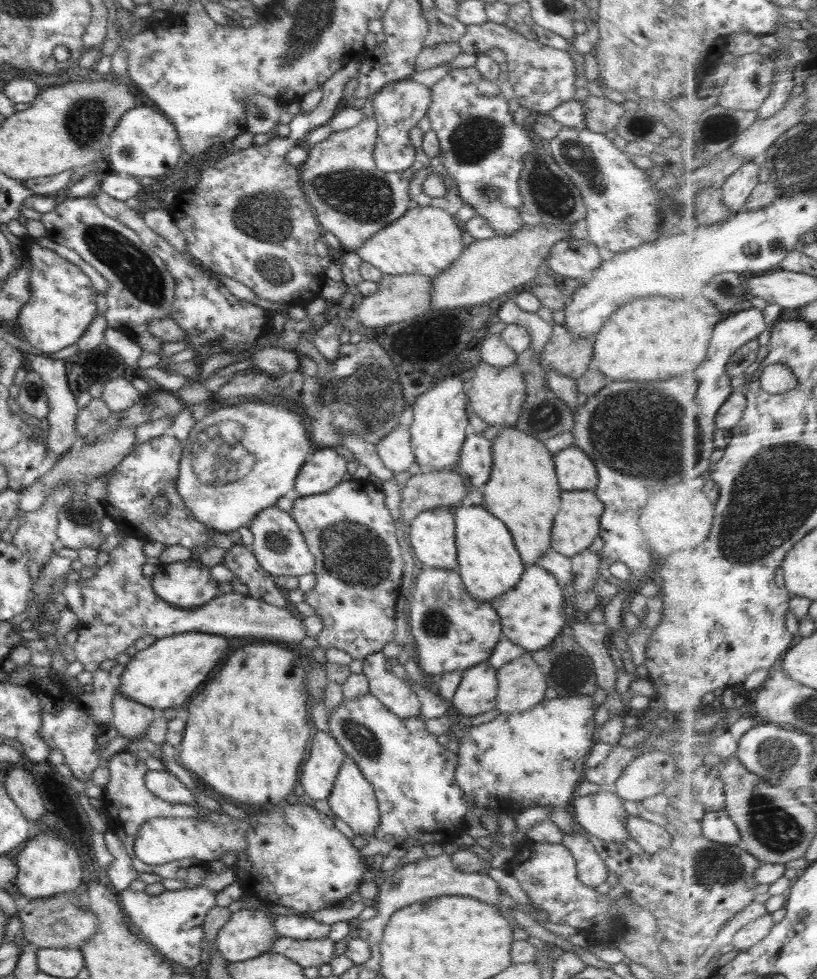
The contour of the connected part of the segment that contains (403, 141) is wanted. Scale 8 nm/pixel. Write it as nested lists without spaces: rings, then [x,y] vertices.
[[[410,78],[398,82],[392,82],[386,87],[375,92],[370,99],[373,104],[373,117],[377,122],[378,142],[374,148],[375,165],[382,170],[382,172],[400,172],[410,168],[415,161],[415,150],[410,142],[409,134],[411,128],[416,127],[418,121],[427,116],[428,105],[431,103],[430,89],[418,82],[412,81]]]

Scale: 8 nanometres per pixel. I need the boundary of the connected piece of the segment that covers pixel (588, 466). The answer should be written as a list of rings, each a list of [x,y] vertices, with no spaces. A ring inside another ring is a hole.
[[[576,445],[552,454],[561,491],[593,491],[598,485],[594,462]]]

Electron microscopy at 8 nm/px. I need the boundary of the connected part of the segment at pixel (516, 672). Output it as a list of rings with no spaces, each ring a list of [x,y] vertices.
[[[526,652],[497,669],[497,699],[495,707],[501,713],[521,713],[544,699],[547,688],[544,673]]]

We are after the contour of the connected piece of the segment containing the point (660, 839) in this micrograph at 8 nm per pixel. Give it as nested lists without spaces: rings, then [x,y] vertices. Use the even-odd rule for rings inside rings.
[[[629,815],[626,826],[629,836],[648,854],[659,853],[672,840],[671,832],[667,830],[665,823],[657,818],[649,820]]]

